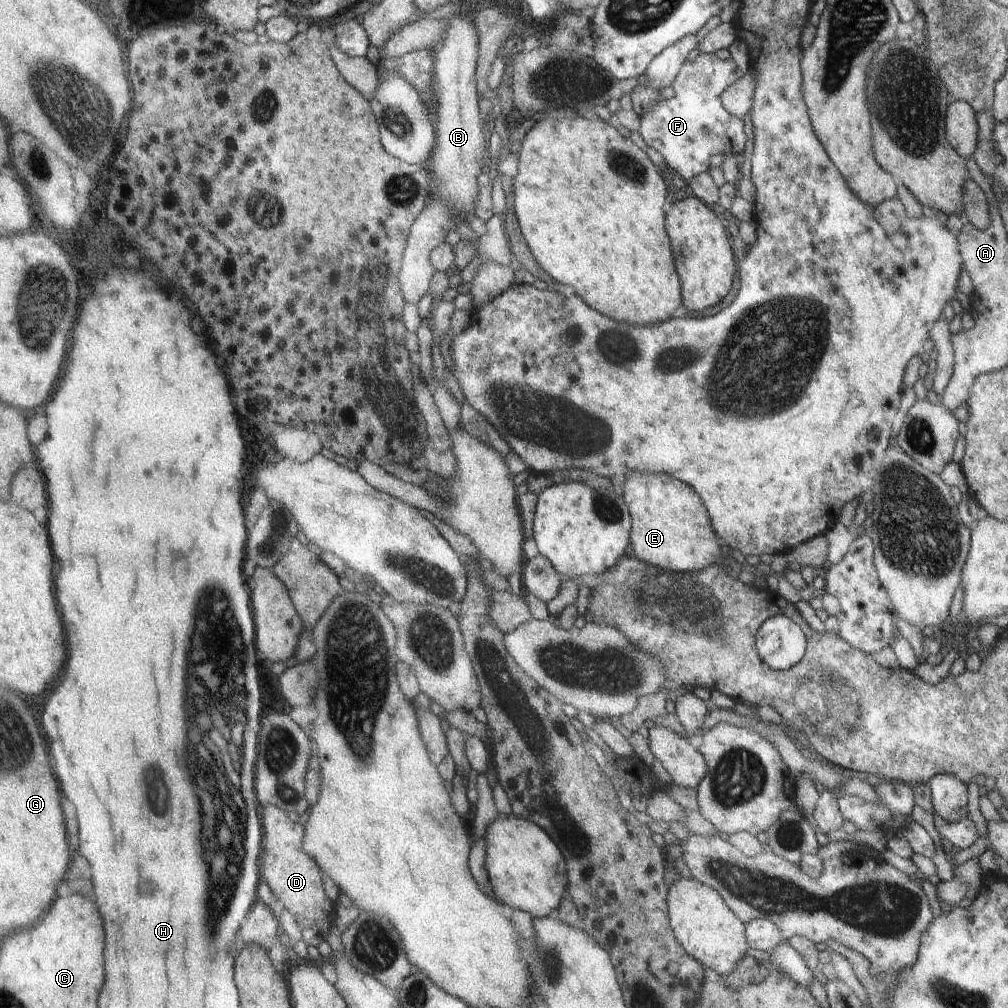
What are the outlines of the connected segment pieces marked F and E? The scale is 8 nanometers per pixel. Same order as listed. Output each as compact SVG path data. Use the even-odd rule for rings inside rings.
M701 53L692 62L685 62L679 76L672 84L675 94L670 99L663 99L649 112L640 117L640 133L649 146L658 150L667 162L667 166L676 172L678 178L688 182L697 175L710 172L709 160L715 154L741 155L745 152L745 124L743 120L731 114L721 102L721 95L732 84L743 78L743 71L733 59L720 60L713 53Z
M631 474L622 486L632 514L632 548L650 565L678 573L705 570L725 554L705 502L690 484L667 474Z

